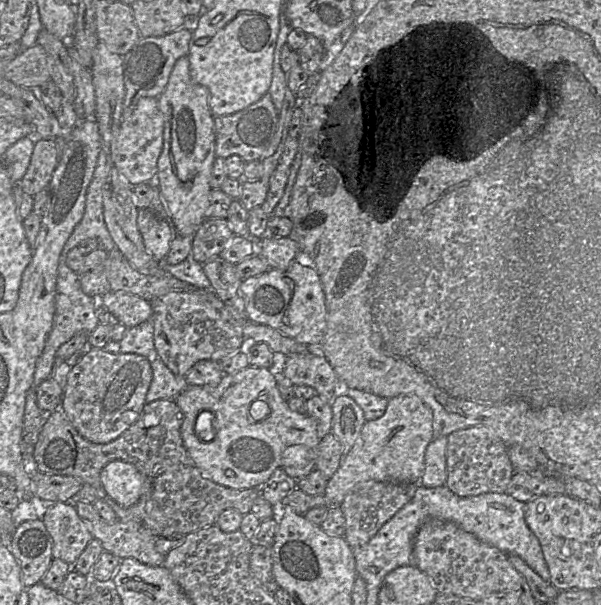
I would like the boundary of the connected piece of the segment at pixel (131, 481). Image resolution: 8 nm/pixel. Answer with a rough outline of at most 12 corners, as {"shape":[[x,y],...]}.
{"shape":[[114,460],[100,478],[123,508],[142,494],[142,475],[131,463]]}

